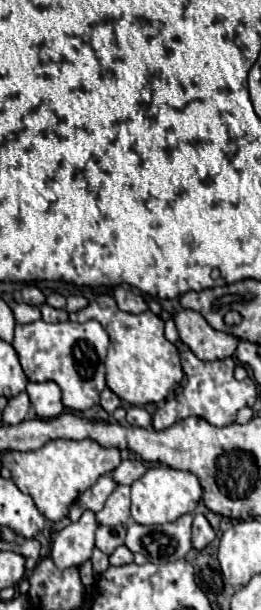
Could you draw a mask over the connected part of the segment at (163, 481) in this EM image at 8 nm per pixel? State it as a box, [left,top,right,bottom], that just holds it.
[131,466,201,524]

